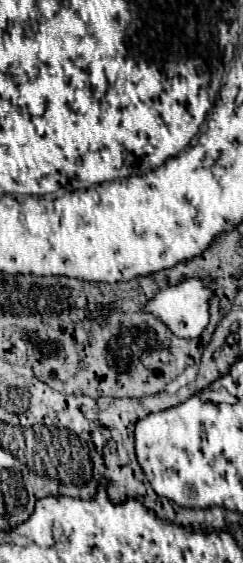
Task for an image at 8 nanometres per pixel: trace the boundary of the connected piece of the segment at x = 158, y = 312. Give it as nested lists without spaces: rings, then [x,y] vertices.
[[[184,279],[178,285],[166,287],[158,291],[158,295],[146,305],[146,311],[150,311],[154,317],[158,317],[176,337],[188,339],[188,337],[200,337],[208,323],[208,301],[210,295],[214,295],[206,281],[202,279]]]

